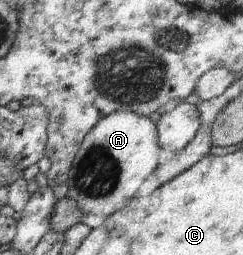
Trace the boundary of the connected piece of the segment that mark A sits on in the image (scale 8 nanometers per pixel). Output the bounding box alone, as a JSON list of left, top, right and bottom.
[68,110,160,219]

